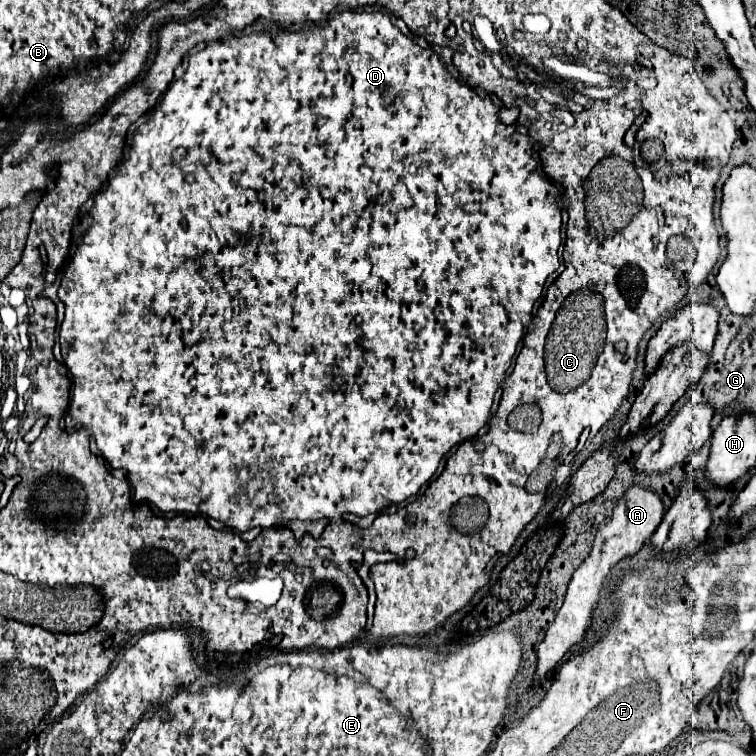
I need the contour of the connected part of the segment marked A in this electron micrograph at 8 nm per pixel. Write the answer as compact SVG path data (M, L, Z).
M632 484L626 494L622 498L618 498L610 520L598 528L596 538L594 538L594 546L590 556L580 564L580 568L574 572L572 582L568 586L566 592L566 600L556 616L556 622L548 628L544 642L538 648L538 670L536 670L536 680L542 680L550 670L554 670L554 666L564 658L564 654L574 646L580 644L584 640L584 634L588 630L588 624L592 620L592 612L598 604L598 594L600 588L606 582L606 574L610 574L610 570L616 566L616 562L624 556L634 554L652 534L654 530L660 526L664 516L664 506L660 496L650 490L650 488L642 488L638 484Z

